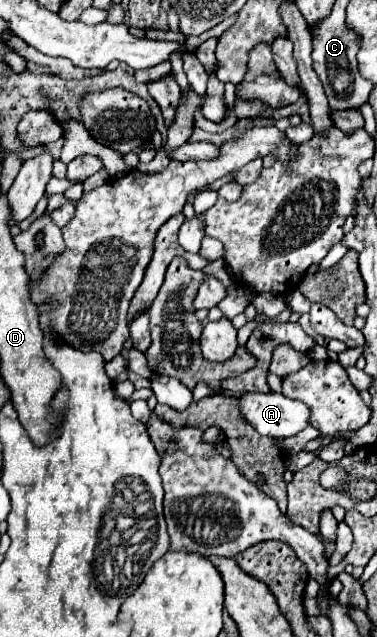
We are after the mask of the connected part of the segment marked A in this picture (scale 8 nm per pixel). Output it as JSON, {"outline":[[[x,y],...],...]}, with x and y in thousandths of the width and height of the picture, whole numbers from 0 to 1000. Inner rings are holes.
{"outline":[[[645,615],[629,622],[634,628],[634,647],[660,662],[692,684],[719,684],[719,688],[756,688],[756,684],[782,684],[798,678],[809,669],[820,669],[820,641],[804,631],[756,625],[751,619],[660,619]]]}

